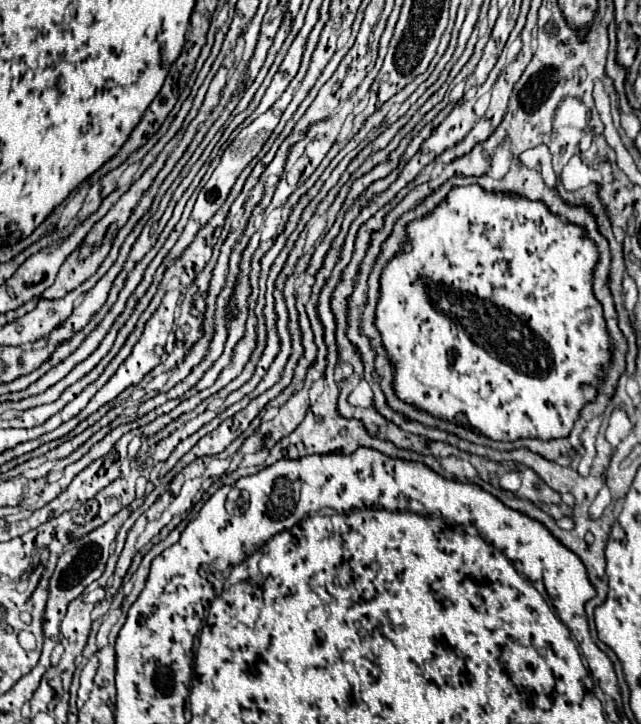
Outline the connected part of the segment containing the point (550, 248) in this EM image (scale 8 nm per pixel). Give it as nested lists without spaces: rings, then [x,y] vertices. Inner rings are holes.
[[[477,184],[453,188],[445,202],[435,208],[435,212],[419,222],[407,226],[411,248],[399,256],[395,256],[383,276],[381,276],[381,300],[377,304],[377,328],[383,336],[383,344],[387,348],[389,358],[397,366],[395,376],[395,392],[401,400],[421,406],[433,416],[455,420],[463,426],[471,426],[473,430],[483,432],[493,440],[517,440],[523,436],[537,438],[561,438],[567,436],[573,428],[573,422],[579,416],[579,410],[585,402],[593,400],[601,388],[601,366],[609,362],[609,336],[605,330],[605,320],[601,312],[601,304],[595,300],[591,290],[591,272],[599,258],[595,244],[585,238],[583,230],[567,224],[563,218],[553,216],[543,202],[529,202],[523,198],[511,198],[501,194],[487,194]],[[509,316],[519,316],[519,336],[517,326],[511,324]],[[453,372],[465,374],[461,382],[453,380]],[[511,376],[519,376],[519,382],[511,382]]]

